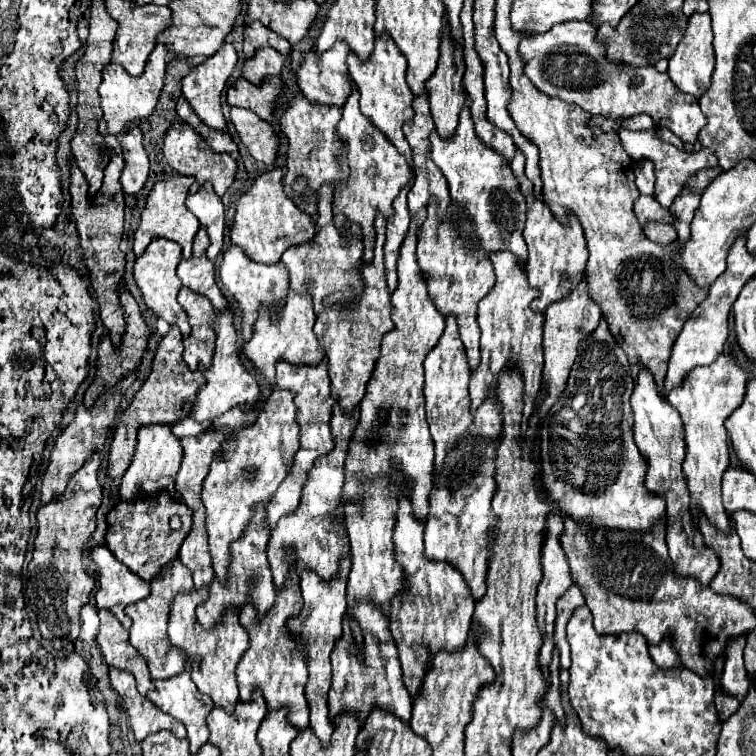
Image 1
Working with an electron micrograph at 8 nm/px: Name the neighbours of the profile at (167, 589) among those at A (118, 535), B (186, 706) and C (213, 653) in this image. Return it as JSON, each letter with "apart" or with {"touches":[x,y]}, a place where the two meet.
{"A":{"touches":[162,569]},"B":{"touches":[172,675]},"C":{"touches":[167,624]}}

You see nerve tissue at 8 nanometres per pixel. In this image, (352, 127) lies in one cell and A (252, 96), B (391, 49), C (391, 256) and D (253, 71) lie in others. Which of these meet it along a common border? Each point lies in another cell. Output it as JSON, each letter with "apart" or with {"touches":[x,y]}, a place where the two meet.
{"A":"apart","B":{"touches":[375,124]},"C":{"touches":[396,197]},"D":"apart"}

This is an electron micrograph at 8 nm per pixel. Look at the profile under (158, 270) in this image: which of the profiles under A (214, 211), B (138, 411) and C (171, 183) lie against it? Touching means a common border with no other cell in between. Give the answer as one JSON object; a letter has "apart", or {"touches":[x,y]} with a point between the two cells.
{"A":"apart","B":{"touches":[179,329]},"C":{"touches":[167,239]}}

